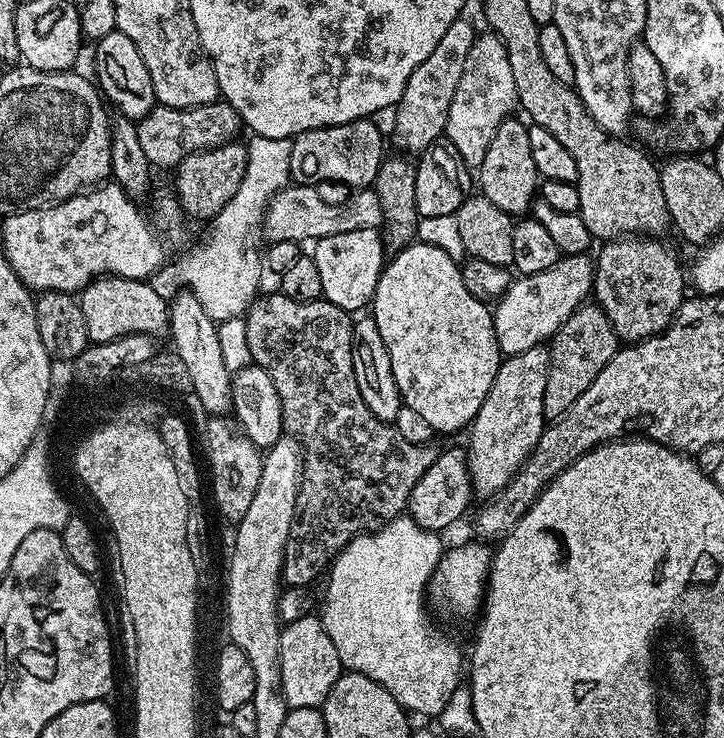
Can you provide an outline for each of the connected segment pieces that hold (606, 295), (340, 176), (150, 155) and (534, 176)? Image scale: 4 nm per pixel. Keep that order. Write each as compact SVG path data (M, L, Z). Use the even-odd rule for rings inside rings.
M625 234L615 240L607 241L604 248L597 256L594 256L594 267L596 276L592 280L594 287L595 303L610 318L612 329L617 337L624 342L635 342L656 336L672 324L673 318L680 305L686 299L684 284L686 288L686 272L680 269L680 260L672 248L664 245L663 239L647 234Z
M372 118L355 120L349 124L339 124L329 128L311 128L293 139L293 149L290 155L290 176L293 181L302 184L319 185L319 180L325 180L328 184L345 184L345 189L359 190L375 185L376 175L380 169L380 163L384 161L386 149L384 149L384 136L380 133L377 121Z
M222 98L212 104L203 104L193 108L171 108L161 104L150 110L142 119L135 121L138 143L146 153L149 164L157 169L175 169L177 164L195 152L210 150L214 146L227 144L229 140L237 139L241 131L240 115Z
M509 118L502 122L502 126L498 126L494 138L490 138L490 150L486 150L486 158L482 158L478 169L479 191L490 198L498 210L506 210L513 218L527 213L524 211L533 207L532 199L535 201L538 196L538 173L530 154L529 125L523 119L516 119Z

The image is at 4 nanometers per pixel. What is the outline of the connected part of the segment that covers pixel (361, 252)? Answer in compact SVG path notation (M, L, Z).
M374 228L346 230L344 234L330 234L315 241L313 248L316 249L311 249L310 255L318 266L318 275L322 278L323 299L349 314L367 309L376 292L378 278L384 273L386 249L383 235Z

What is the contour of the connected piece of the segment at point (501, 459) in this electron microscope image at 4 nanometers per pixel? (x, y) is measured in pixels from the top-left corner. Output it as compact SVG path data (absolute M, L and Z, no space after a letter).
M544 346L501 359L490 394L486 394L482 410L478 410L470 425L472 441L466 444L472 491L477 497L491 498L503 490L528 461L534 446L538 446L538 438L546 427L544 399L549 370L550 354Z

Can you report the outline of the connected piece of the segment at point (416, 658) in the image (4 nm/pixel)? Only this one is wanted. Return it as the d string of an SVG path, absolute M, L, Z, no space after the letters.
M405 514L395 516L391 522L377 528L374 532L366 532L363 536L356 536L348 543L344 549L336 555L336 559L332 561L332 567L327 573L328 593L324 596L324 614L322 613L322 621L325 626L326 633L334 642L334 647L338 650L338 658L341 659L343 667L349 672L361 672L364 676L368 676L374 682L378 682L386 690L390 690L390 694L394 694L394 698L404 707L405 712L420 716L432 716L438 718L442 714L442 709L446 707L446 702L450 702L450 694L454 694L454 690L462 687L462 652L455 648L450 641L444 636L435 636L432 633L432 620L428 617L428 608L424 605L424 592L429 591L432 582L432 572L438 566L440 557L446 551L446 544L440 541L441 537L437 533L426 530L422 526L418 526L418 522L414 522L411 516Z

